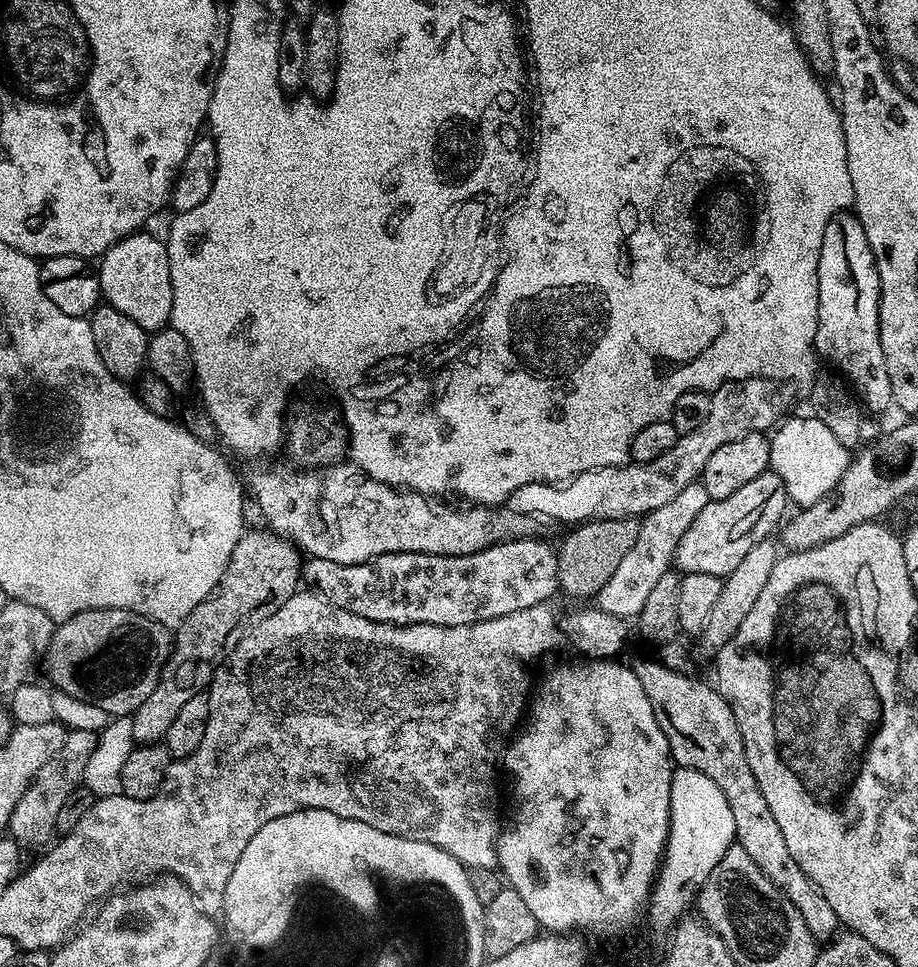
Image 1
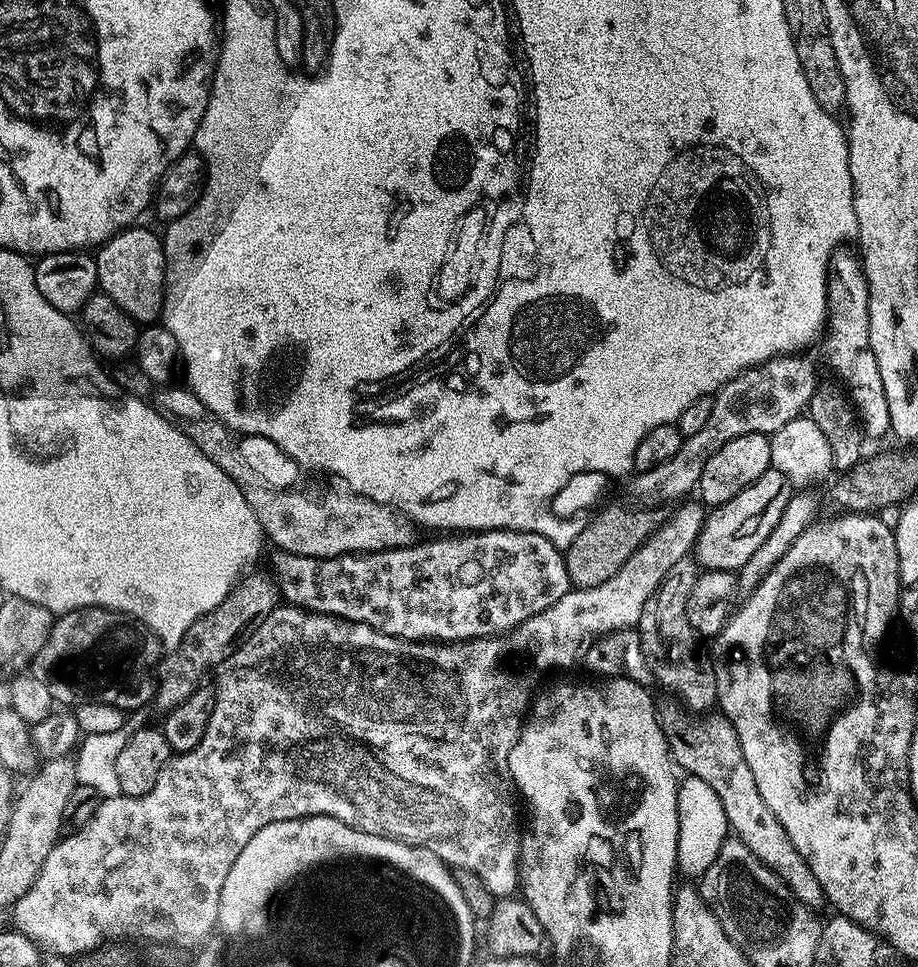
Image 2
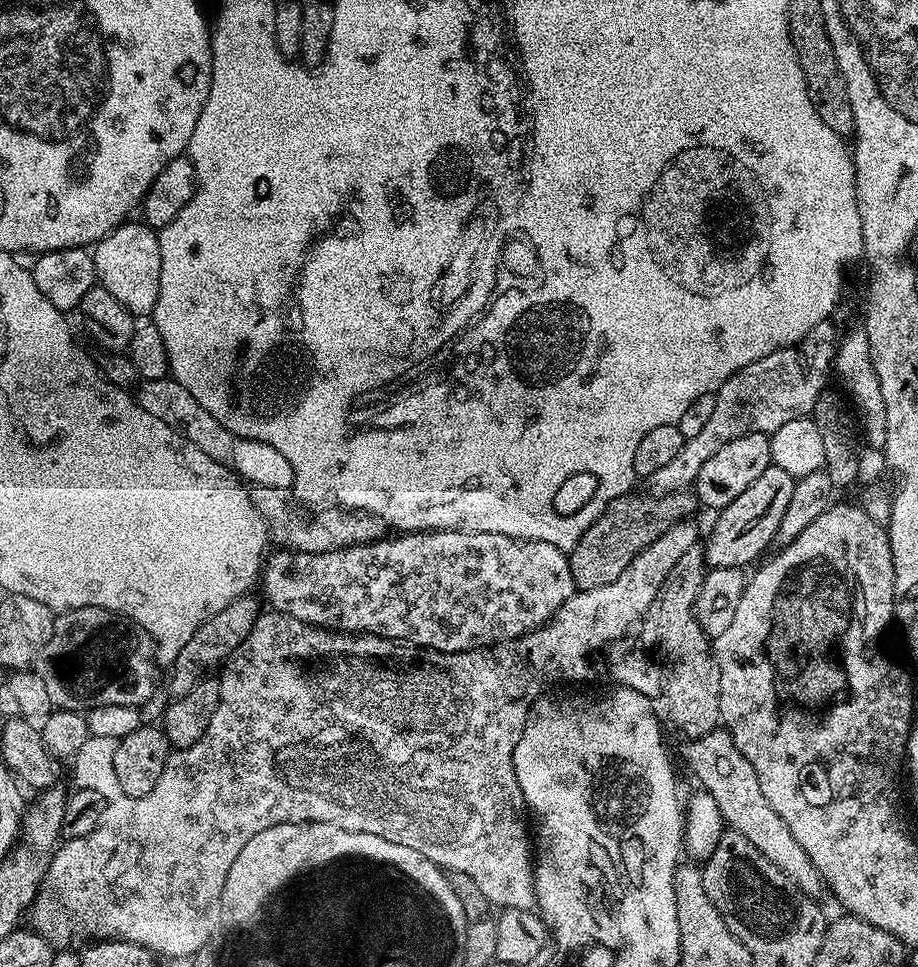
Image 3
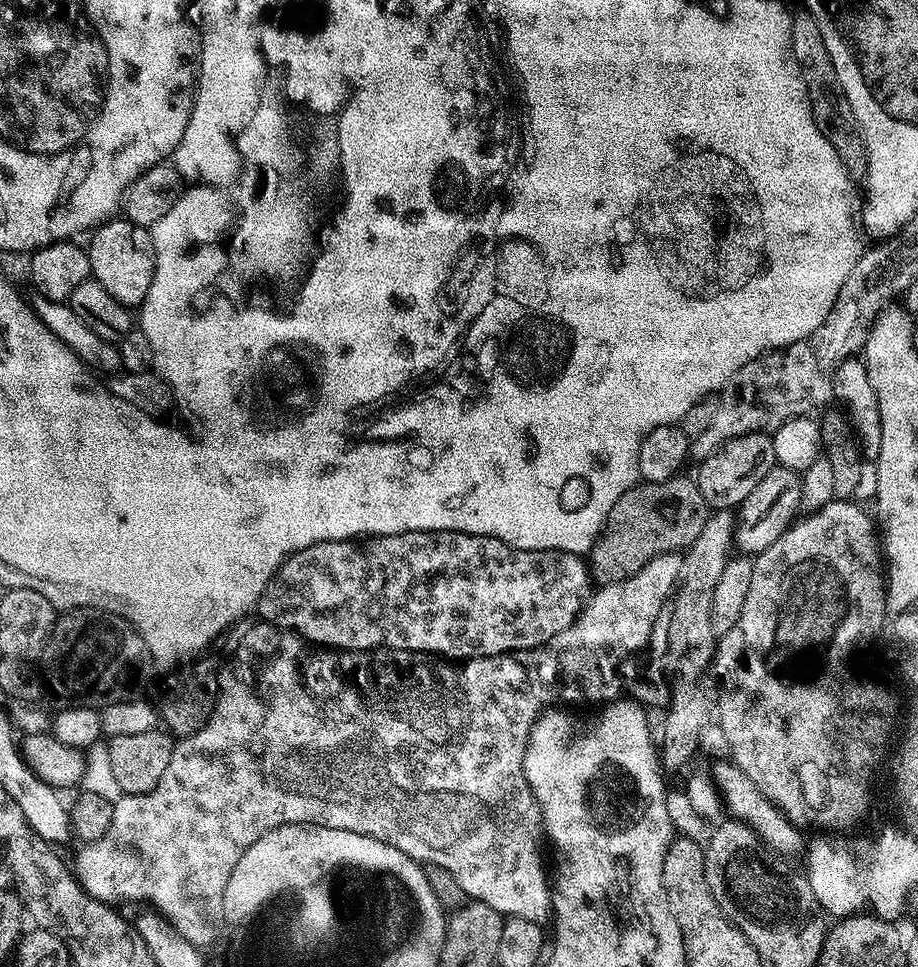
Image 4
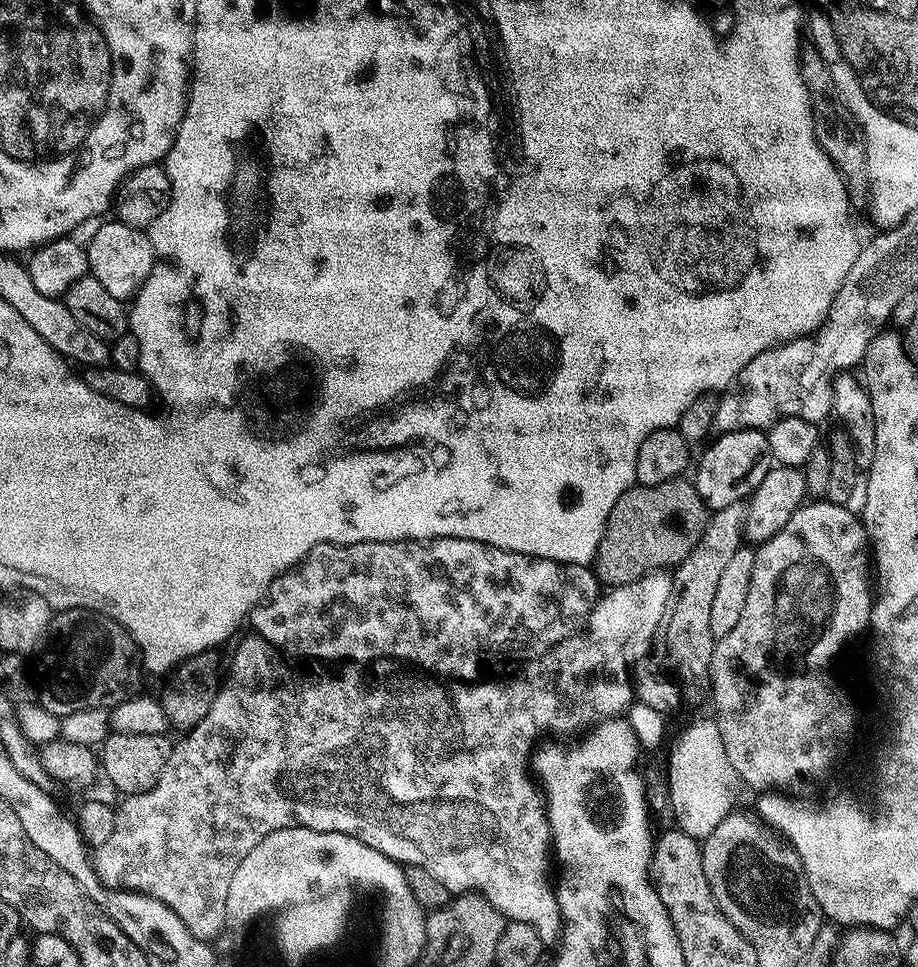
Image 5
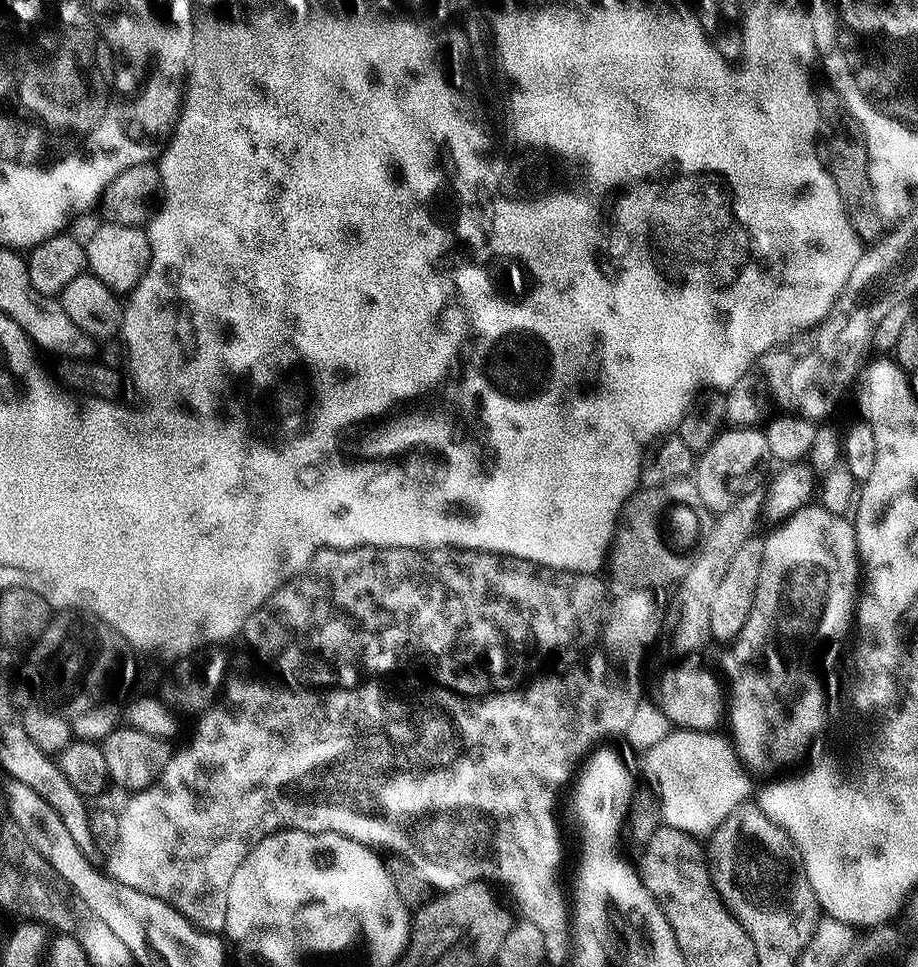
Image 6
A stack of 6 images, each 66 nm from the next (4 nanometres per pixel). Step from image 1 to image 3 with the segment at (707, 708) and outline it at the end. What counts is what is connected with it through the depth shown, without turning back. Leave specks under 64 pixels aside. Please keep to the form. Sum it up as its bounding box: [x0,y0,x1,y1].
[684,726,825,898]

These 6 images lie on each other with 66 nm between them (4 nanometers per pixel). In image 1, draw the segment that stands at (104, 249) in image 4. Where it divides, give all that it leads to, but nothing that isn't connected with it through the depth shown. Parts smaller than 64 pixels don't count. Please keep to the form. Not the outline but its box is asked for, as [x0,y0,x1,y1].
[98,230,174,334]

